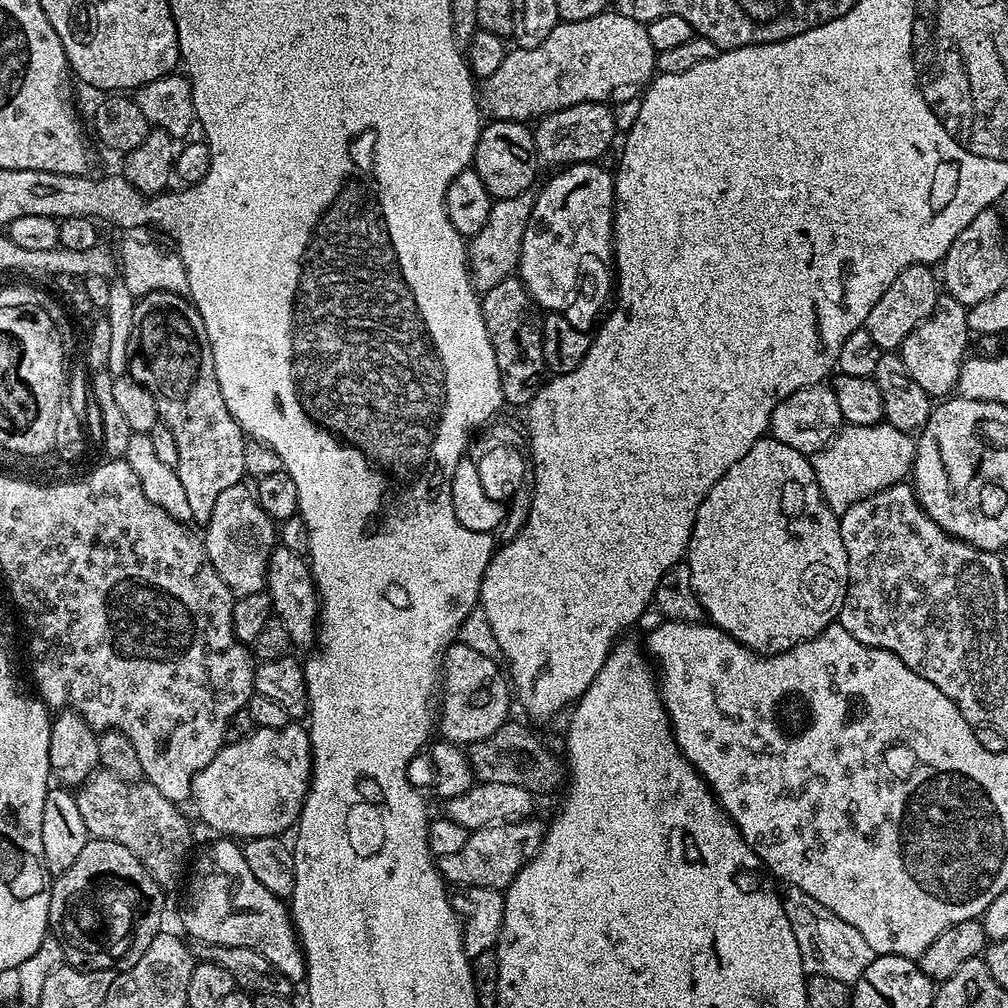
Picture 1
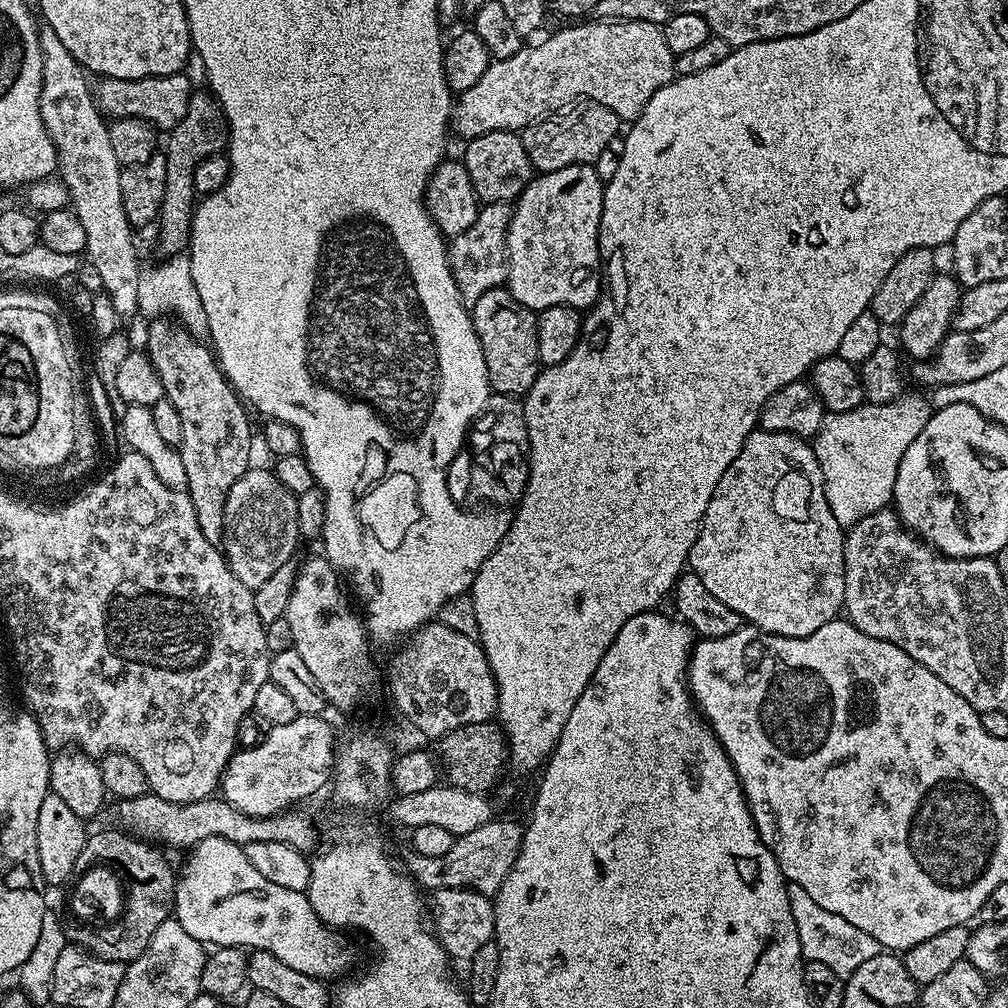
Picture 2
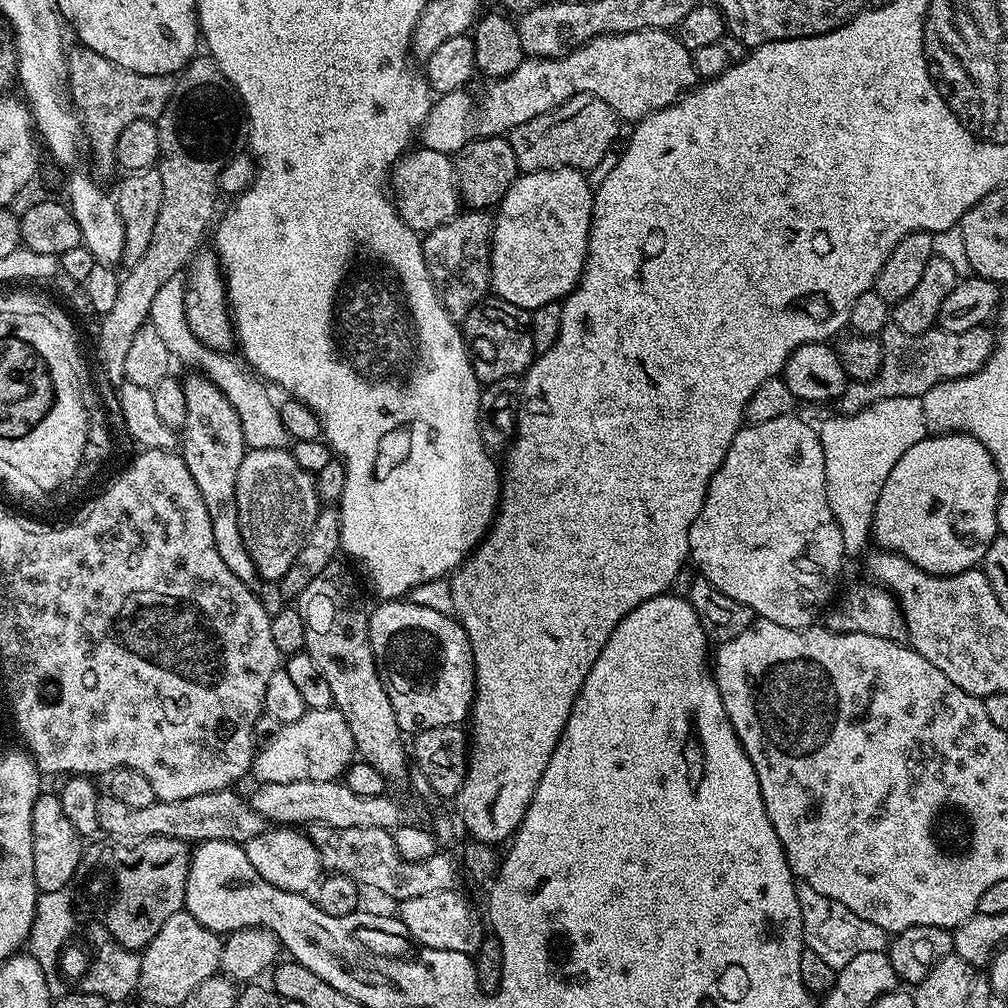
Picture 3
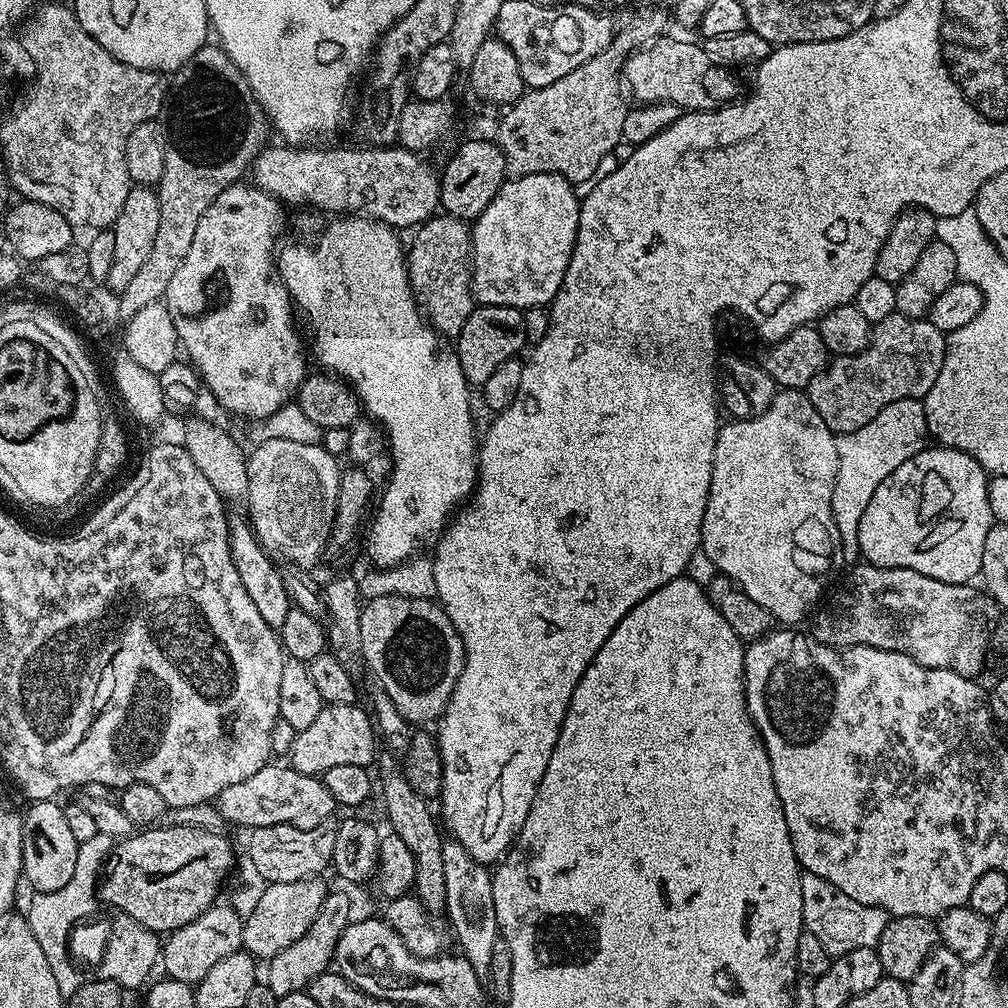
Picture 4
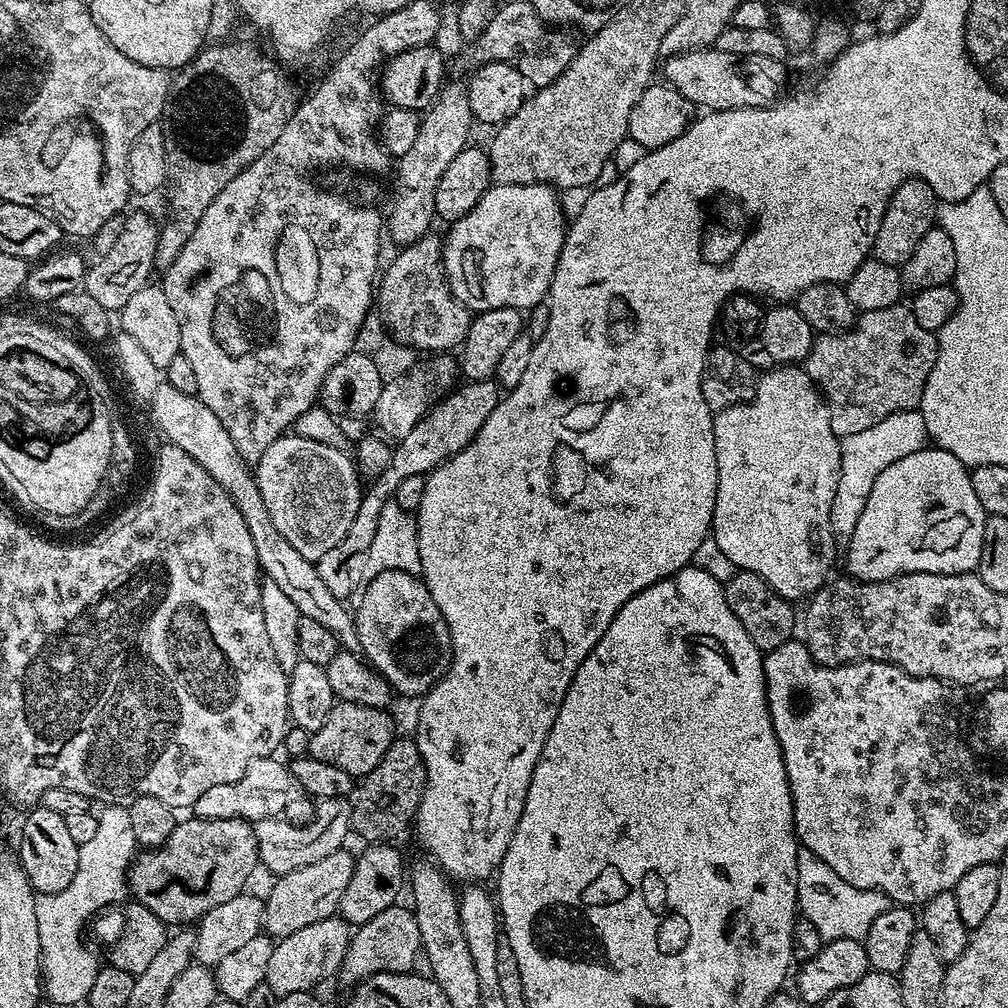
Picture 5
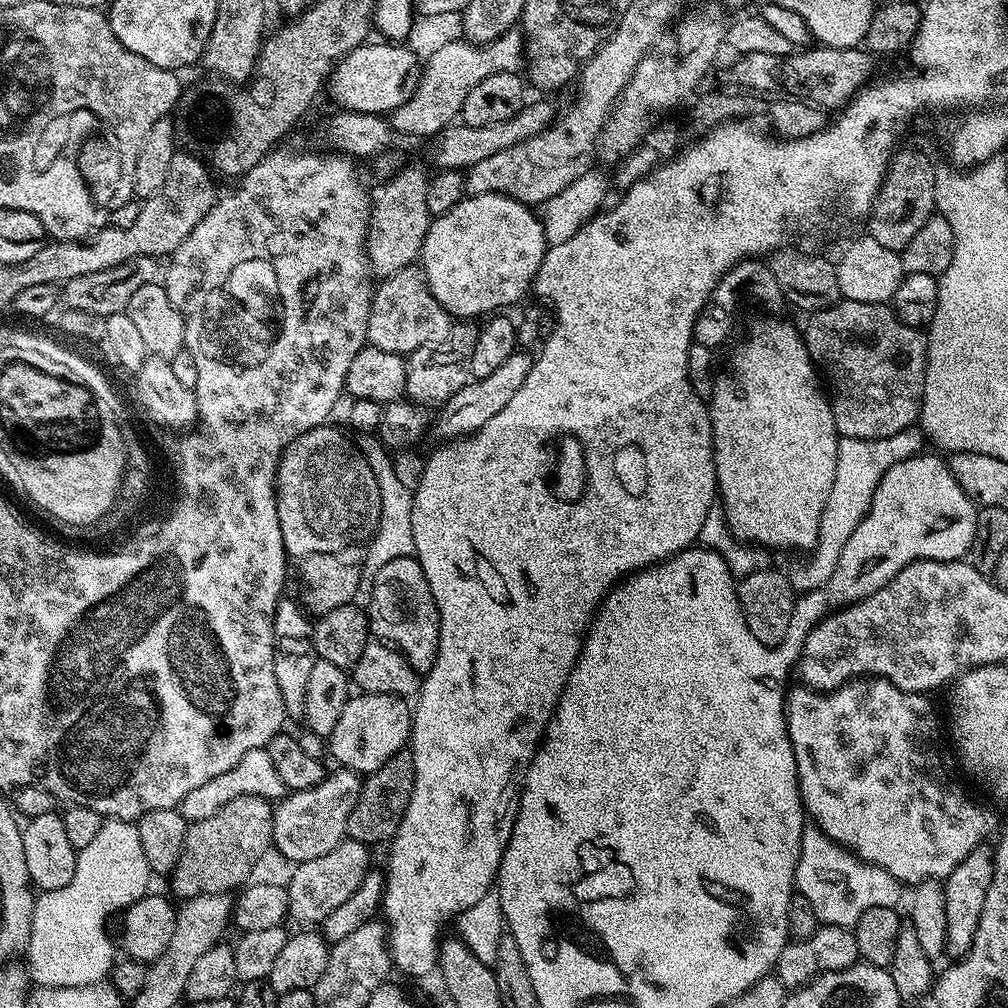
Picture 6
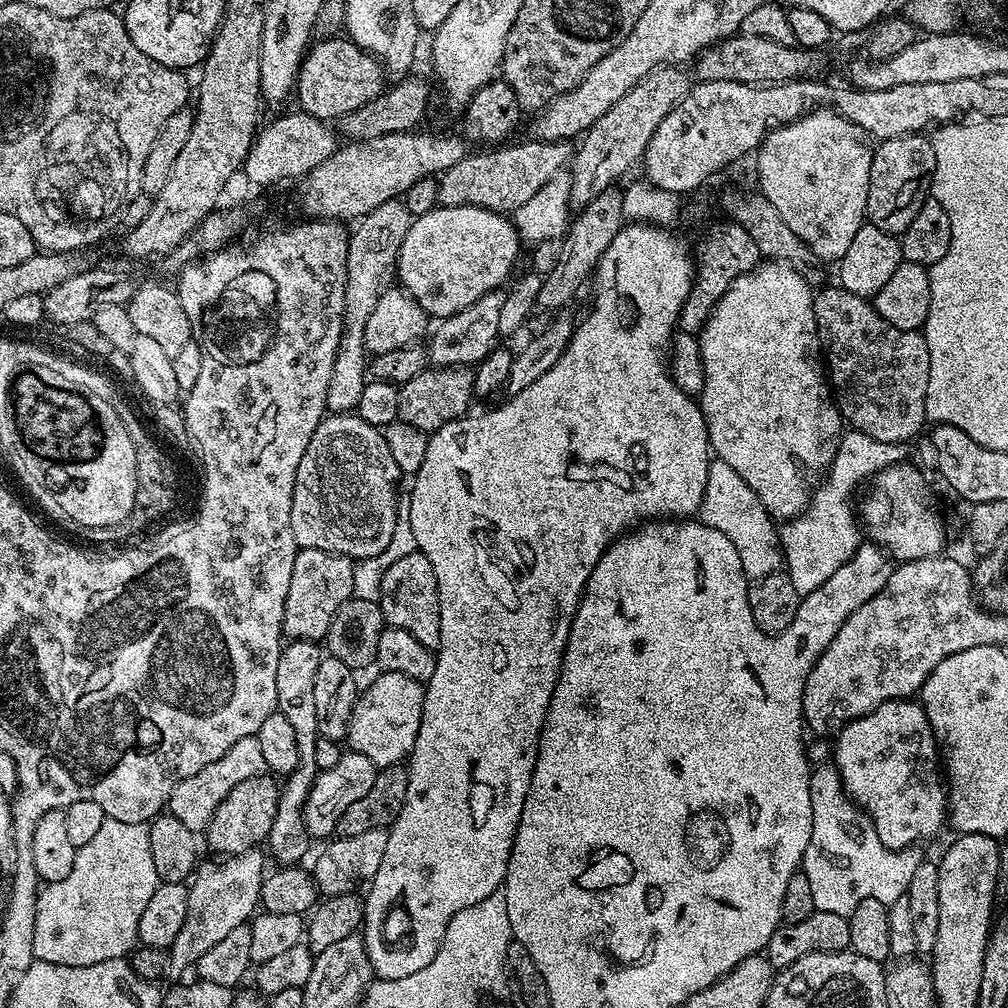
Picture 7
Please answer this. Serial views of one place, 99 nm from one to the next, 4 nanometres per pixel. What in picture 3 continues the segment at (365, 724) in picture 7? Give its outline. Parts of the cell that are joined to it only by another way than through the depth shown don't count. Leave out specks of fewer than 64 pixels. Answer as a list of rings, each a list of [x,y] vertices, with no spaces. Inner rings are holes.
[[[309,708],[298,722],[285,724],[274,738],[255,753],[250,769],[260,784],[274,782],[326,782],[340,780],[347,773],[356,756],[354,734],[346,726],[346,718],[331,708]]]

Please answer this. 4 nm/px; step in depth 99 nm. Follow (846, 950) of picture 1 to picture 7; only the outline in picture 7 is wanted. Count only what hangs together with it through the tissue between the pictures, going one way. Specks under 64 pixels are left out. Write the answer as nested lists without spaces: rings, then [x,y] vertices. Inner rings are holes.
[[[835,767],[812,772],[810,802],[812,833],[802,871],[806,874],[806,882],[810,882],[816,911],[849,916],[862,898],[878,898],[878,902],[890,905],[907,893],[910,878],[914,878],[914,870],[922,862],[921,857],[911,856],[908,850],[893,850],[878,838],[869,817],[858,811],[842,787],[840,773]]]

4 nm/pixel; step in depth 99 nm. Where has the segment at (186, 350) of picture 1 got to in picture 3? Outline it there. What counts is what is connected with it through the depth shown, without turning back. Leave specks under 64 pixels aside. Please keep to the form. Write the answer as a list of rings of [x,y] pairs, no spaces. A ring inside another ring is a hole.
[[[195,374],[183,377],[182,383],[186,390],[186,426],[182,429],[182,455],[190,470],[190,478],[194,478],[194,483],[206,502],[206,510],[210,513],[214,546],[218,546],[218,555],[222,562],[226,562],[230,574],[234,574],[246,585],[255,585],[258,580],[256,567],[250,558],[250,550],[246,550],[246,542],[242,542],[236,501],[238,466],[242,466],[246,451],[242,425],[234,406],[227,401],[226,394],[207,377]]]

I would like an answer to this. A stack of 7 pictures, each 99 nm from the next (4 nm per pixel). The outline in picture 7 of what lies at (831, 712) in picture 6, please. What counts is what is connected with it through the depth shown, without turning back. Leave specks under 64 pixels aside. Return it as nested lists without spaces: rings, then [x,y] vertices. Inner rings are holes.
[[[901,698],[898,700],[885,700],[883,704],[879,704],[870,715],[863,716],[860,720],[851,720],[844,728],[841,728],[836,740],[836,761],[834,767],[840,773],[840,779],[843,787],[846,789],[853,804],[859,806],[870,817],[871,823],[876,829],[878,838],[889,848],[893,850],[904,850],[915,840],[920,840],[923,836],[932,836],[939,830],[943,824],[946,824],[946,788],[942,780],[942,772],[938,767],[938,745],[936,735],[932,733],[930,722],[924,713],[924,705],[912,698]]]

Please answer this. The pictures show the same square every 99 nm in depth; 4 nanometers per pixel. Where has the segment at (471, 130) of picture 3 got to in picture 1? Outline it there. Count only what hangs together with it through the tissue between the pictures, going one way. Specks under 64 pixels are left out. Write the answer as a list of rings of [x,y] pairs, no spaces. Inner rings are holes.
[[[609,10],[590,18],[565,20],[556,24],[554,30],[550,30],[546,42],[541,42],[539,46],[513,47],[509,50],[506,58],[502,58],[502,66],[498,66],[498,71],[483,81],[482,104],[492,120],[532,122],[575,104],[608,102],[615,92],[620,92],[623,88],[639,89],[647,85],[656,72],[657,55],[654,46],[650,46],[647,27],[621,12]]]

